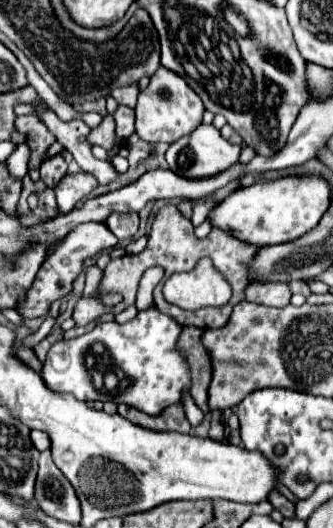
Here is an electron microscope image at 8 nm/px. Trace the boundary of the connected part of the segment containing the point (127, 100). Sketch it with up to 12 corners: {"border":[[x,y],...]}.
{"border":[[137,85],[119,87],[111,97],[119,105],[135,109]]}

